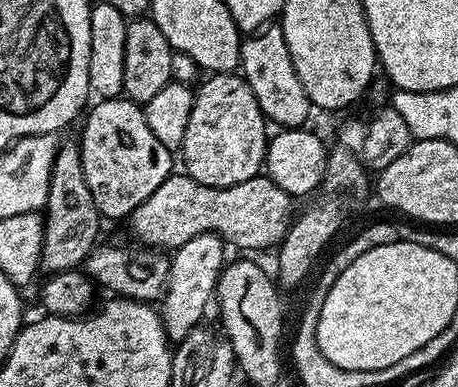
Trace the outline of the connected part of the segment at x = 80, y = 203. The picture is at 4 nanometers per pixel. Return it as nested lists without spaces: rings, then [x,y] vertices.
[[[77,142],[61,144],[58,161],[54,165],[52,181],[48,185],[48,197],[44,208],[44,241],[42,242],[41,270],[46,273],[73,271],[85,264],[86,258],[99,242],[100,216],[96,201],[84,181],[82,149]]]

